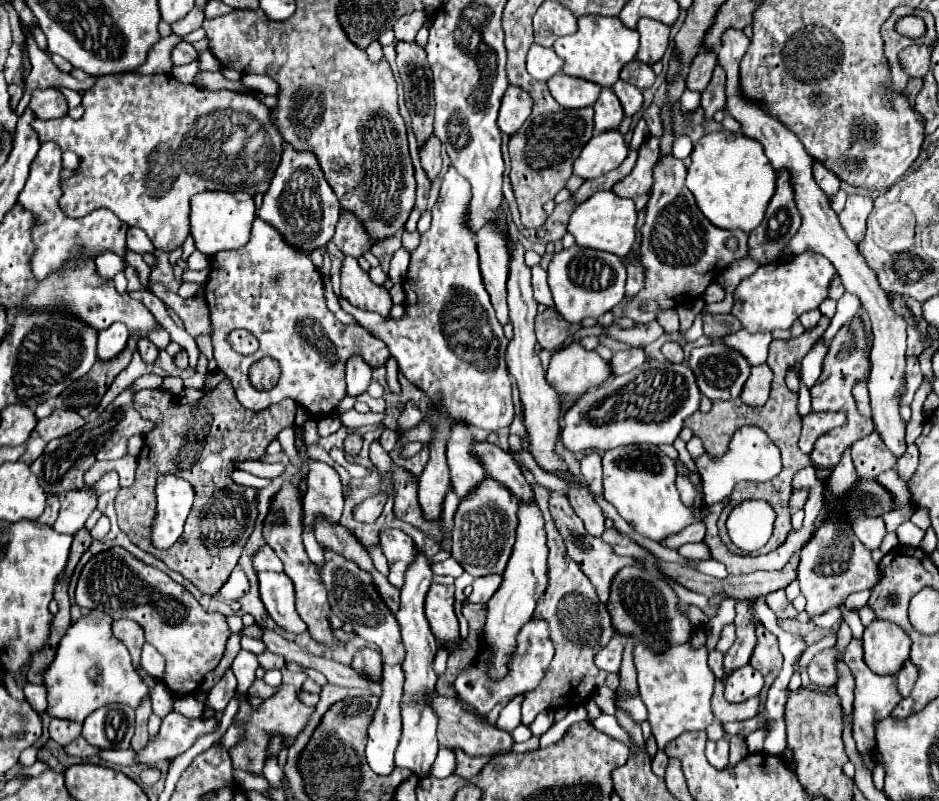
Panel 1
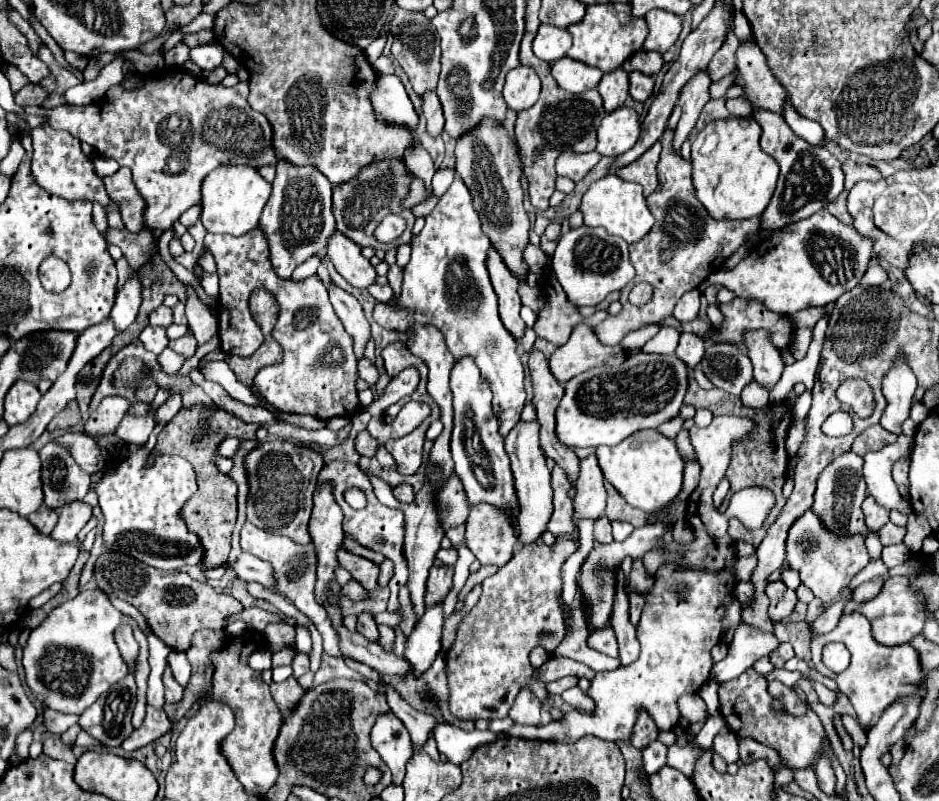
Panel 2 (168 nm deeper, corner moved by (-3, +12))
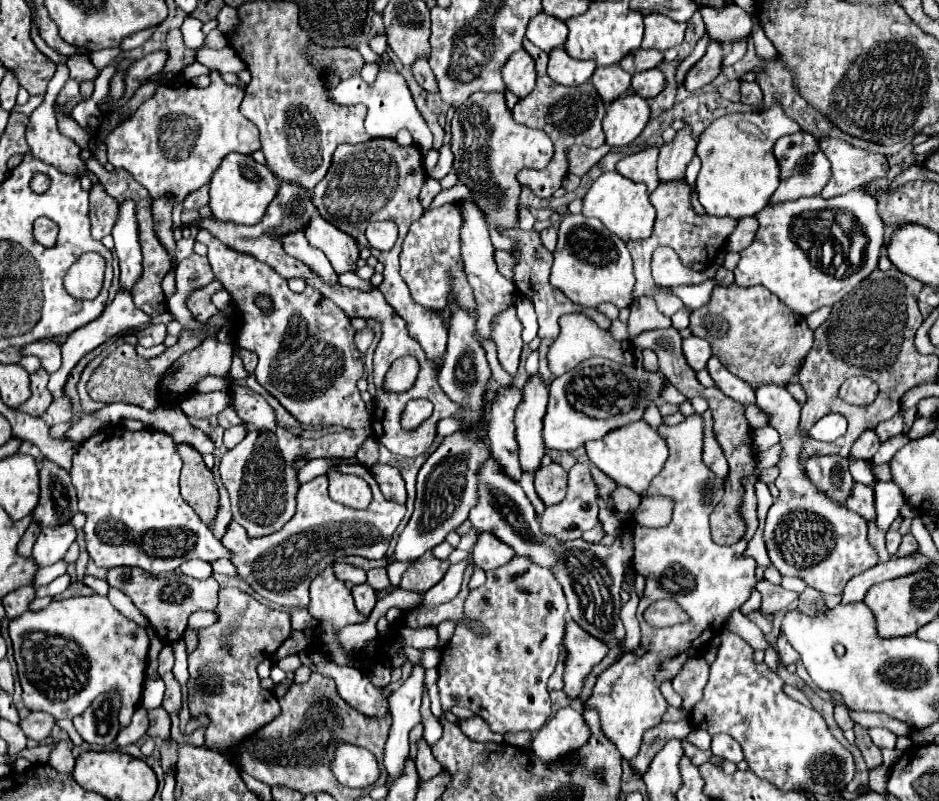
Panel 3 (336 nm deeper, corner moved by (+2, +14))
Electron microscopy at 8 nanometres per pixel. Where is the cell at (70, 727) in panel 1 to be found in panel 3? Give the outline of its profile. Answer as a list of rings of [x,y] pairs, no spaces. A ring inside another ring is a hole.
[[[29,713],[19,723],[23,733],[33,741],[43,741],[45,737],[49,737],[53,725],[55,725],[55,719],[49,713]]]

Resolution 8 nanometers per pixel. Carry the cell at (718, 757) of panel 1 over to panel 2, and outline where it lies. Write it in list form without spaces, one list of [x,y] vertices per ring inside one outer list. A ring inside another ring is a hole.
[[[724,727],[724,731],[720,731],[716,737],[714,737],[714,745],[712,749],[722,757],[726,759],[726,763],[736,763],[738,761],[738,743],[736,743],[736,733],[730,729],[730,727]]]

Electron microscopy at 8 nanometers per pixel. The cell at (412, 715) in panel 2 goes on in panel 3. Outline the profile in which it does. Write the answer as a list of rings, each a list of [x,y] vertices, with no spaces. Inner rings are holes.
[[[419,741],[417,743],[417,747],[419,747],[419,753],[417,753],[417,761],[415,761],[415,767],[417,767],[417,771],[419,771],[419,783],[423,781],[429,781],[431,777],[435,777],[435,775],[439,775],[441,771],[441,763],[439,761],[435,761],[435,757],[433,757],[433,753],[431,753],[431,749],[427,747],[427,743],[425,741]]]

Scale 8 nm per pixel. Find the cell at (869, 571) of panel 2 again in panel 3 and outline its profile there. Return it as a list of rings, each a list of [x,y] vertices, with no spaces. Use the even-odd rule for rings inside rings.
[[[869,521],[868,540],[877,550],[878,563],[886,562],[891,558],[885,546],[885,534],[885,532],[877,527],[875,521]]]

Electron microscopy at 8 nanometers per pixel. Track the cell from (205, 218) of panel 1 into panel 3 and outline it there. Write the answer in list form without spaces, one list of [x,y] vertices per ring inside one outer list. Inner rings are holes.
[[[227,155],[223,165],[215,171],[215,177],[209,183],[211,187],[211,213],[219,221],[233,221],[239,225],[255,225],[263,219],[269,203],[275,199],[281,181],[271,173],[263,163],[257,163],[251,155]]]

